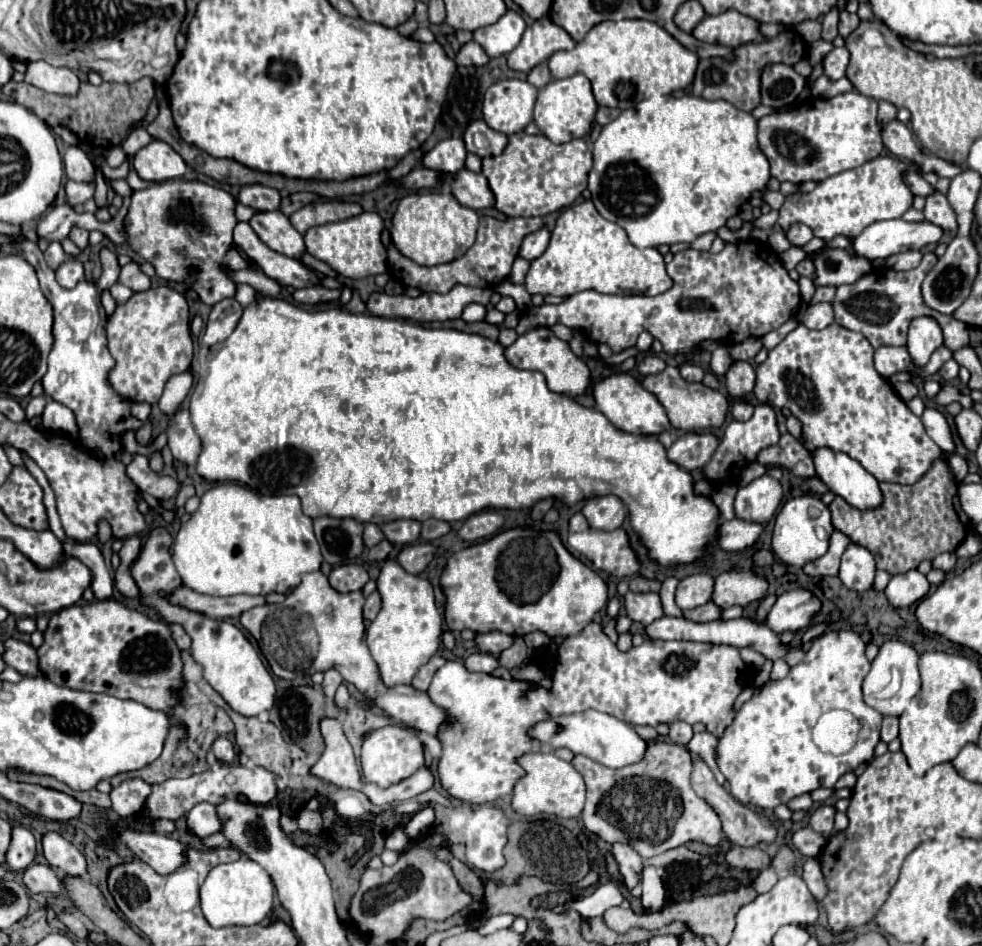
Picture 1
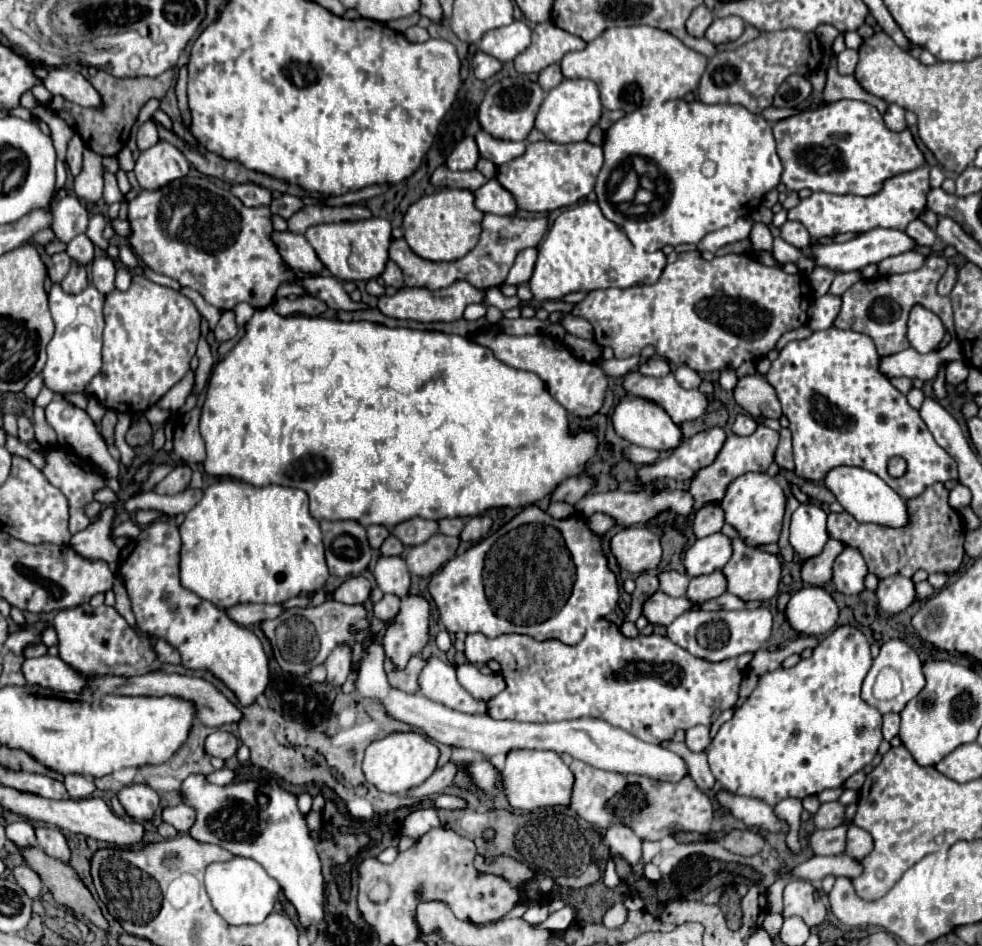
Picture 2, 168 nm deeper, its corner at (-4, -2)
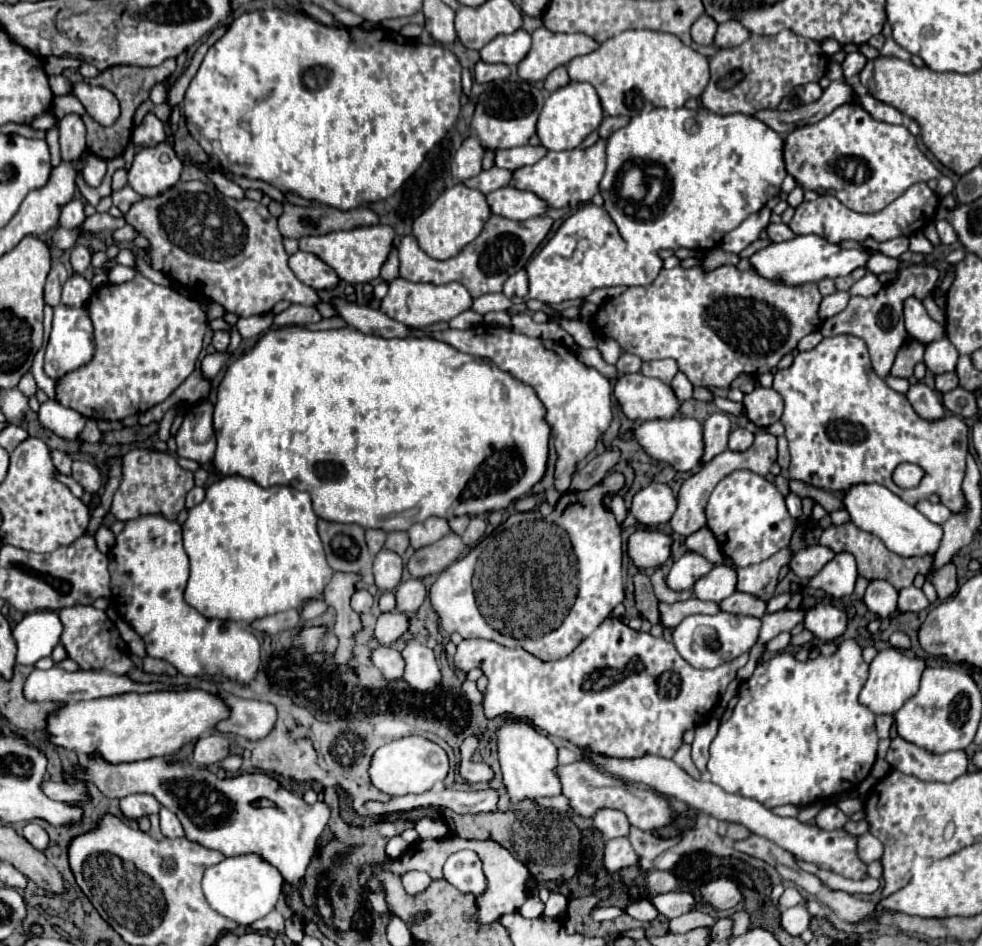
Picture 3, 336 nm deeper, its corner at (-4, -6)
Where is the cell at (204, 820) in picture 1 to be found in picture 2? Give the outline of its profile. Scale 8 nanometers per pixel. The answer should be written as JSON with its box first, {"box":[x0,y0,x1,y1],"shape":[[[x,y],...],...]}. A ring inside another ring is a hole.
{"box":[162,802,196,832],"shape":[[[182,802],[178,806],[172,806],[172,808],[164,808],[162,812],[162,818],[164,822],[170,822],[178,832],[188,832],[196,820],[196,812],[194,808],[190,808],[190,804]]]}

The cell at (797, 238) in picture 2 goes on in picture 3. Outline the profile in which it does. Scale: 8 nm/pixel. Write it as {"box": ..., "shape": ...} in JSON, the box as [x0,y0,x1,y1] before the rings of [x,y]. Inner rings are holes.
{"box":[768,224,796,242],"shape":[[[768,224],[768,238],[772,240],[772,242],[784,242],[784,240],[790,240],[790,238],[794,238],[796,234],[786,226],[786,224]]]}

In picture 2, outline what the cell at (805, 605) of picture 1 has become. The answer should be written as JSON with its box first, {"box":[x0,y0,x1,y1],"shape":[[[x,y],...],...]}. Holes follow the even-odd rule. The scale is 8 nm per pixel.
{"box":[784,586,838,636],"shape":[[[810,586],[792,594],[784,614],[796,632],[822,636],[834,628],[838,620],[838,606],[824,588]]]}

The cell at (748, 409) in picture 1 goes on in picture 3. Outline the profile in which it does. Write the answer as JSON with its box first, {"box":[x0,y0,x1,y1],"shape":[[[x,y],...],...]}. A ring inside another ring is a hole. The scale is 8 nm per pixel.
{"box":[728,428,754,452],"shape":[[[738,428],[730,434],[730,442],[728,442],[728,448],[734,450],[734,452],[744,452],[750,448],[750,444],[754,442],[754,434],[746,428]]]}

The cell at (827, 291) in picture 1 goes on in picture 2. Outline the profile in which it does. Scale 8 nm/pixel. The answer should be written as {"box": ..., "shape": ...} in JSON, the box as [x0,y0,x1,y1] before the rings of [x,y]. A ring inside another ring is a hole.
{"box":[830,272,860,296],"shape":[[[838,272],[832,286],[830,286],[830,294],[832,296],[842,296],[846,288],[850,288],[856,280],[860,280],[860,272]]]}

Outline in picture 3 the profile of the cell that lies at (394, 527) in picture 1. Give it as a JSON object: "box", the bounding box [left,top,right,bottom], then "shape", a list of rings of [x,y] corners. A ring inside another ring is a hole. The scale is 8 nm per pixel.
{"box":[408,516,450,548],"shape":[[[432,516],[430,520],[422,522],[422,524],[414,524],[408,534],[410,534],[410,544],[412,548],[422,548],[422,546],[428,546],[428,544],[434,544],[438,542],[442,536],[446,536],[450,530],[448,522],[444,518],[436,518]]]}

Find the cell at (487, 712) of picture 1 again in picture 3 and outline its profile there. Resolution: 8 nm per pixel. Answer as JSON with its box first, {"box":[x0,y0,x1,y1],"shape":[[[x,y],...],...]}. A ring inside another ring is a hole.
{"box":[402,638,440,690],"shape":[[[416,638],[406,640],[402,648],[402,660],[406,664],[404,680],[414,688],[414,690],[432,690],[440,682],[440,668],[434,658],[434,652],[420,644]]]}

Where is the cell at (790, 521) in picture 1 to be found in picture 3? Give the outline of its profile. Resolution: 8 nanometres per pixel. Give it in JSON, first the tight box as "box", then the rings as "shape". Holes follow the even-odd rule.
{"box":[786,492,802,518],"shape":[[[790,492],[790,494],[786,496],[786,506],[788,506],[788,512],[790,512],[794,518],[802,514],[802,500],[800,500],[794,492]]]}

